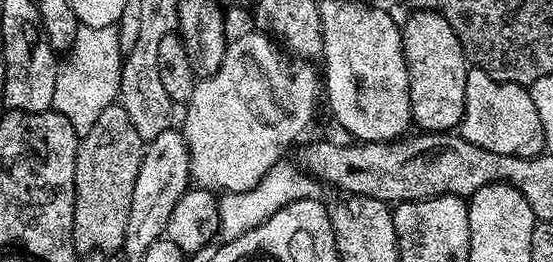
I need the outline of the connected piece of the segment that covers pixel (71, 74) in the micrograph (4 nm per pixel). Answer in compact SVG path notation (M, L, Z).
M117 25L78 28L72 48L59 61L52 99L52 108L68 119L77 136L88 133L90 126L98 122L98 114L102 114L106 106L117 103L121 65L122 49Z

